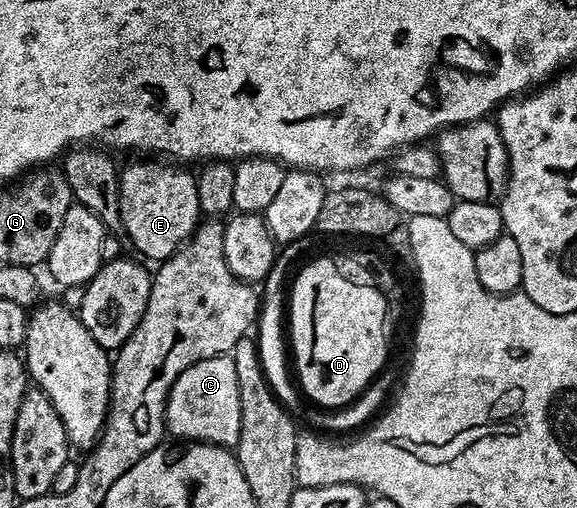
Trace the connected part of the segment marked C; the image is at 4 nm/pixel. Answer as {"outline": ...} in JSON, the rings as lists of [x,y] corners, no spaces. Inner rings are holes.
{"outline":[[[219,354],[198,360],[190,368],[183,370],[174,380],[174,384],[168,389],[168,401],[164,404],[164,424],[169,435],[173,434],[173,439],[187,440],[188,442],[208,442],[212,446],[223,446],[225,448],[235,447],[237,440],[240,439],[240,401],[238,400],[238,372],[234,372],[234,360],[231,354]]]}

